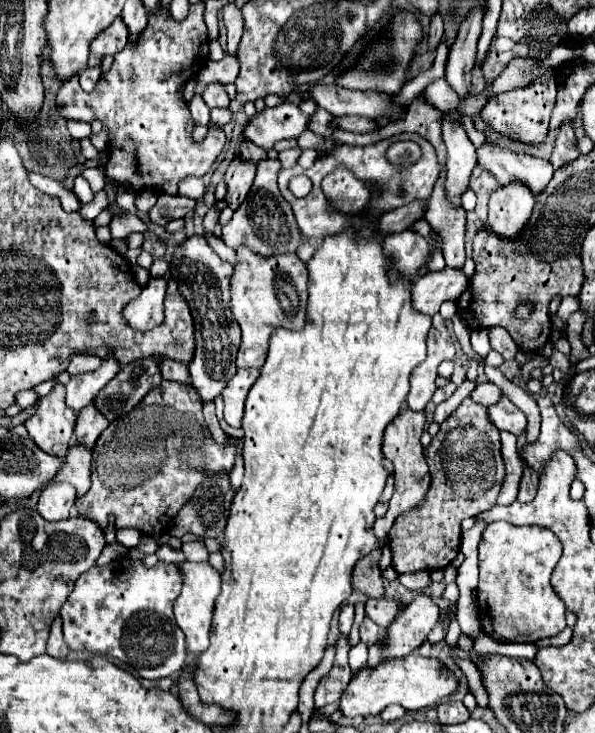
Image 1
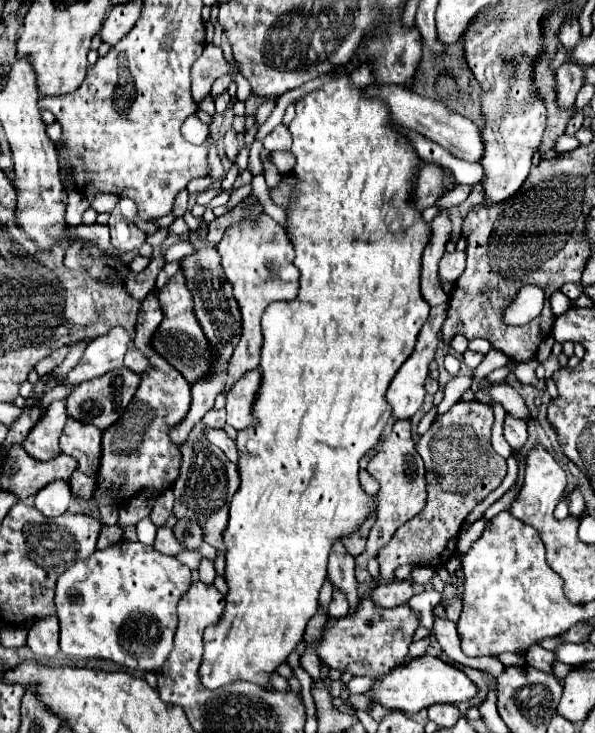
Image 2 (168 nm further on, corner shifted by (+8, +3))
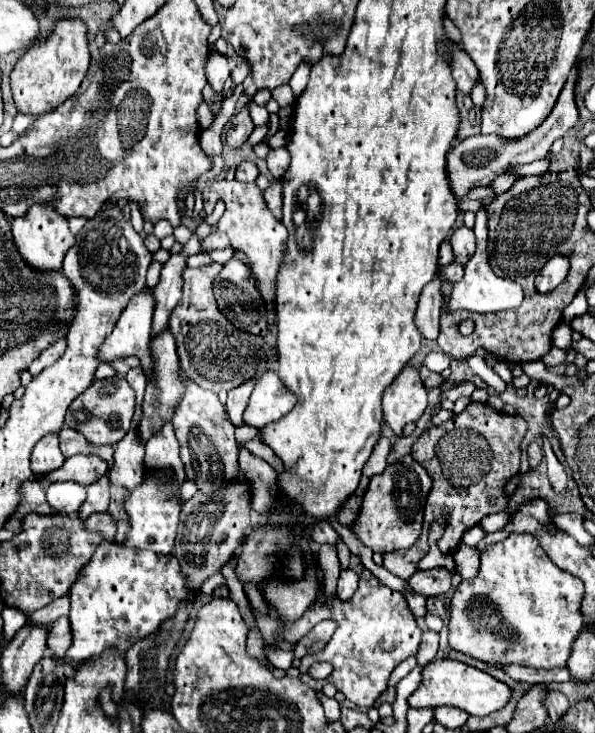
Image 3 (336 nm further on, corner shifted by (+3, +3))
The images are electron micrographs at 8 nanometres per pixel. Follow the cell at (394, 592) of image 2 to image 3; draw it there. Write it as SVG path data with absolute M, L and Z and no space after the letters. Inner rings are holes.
M447 568L419 570L411 576L409 586L423 596L439 596L451 588L451 572Z

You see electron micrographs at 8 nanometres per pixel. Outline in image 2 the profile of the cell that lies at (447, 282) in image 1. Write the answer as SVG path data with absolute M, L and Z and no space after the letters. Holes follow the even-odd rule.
M452 252L452 254L444 254L438 266L438 278L442 278L442 282L456 282L458 276L462 274L466 266L466 254L464 252Z

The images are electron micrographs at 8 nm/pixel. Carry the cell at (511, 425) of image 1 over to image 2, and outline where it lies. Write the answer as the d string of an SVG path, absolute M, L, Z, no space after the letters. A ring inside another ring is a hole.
M506 414L504 418L504 436L508 440L508 444L514 450L520 450L526 444L528 432L526 432L526 422L520 418L514 418L512 414Z

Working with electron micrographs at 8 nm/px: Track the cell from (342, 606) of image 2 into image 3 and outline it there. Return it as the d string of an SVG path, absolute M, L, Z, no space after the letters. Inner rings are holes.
M341 570L341 576L339 576L339 582L337 582L337 596L341 600L349 600L355 590L357 590L357 574L353 570Z

